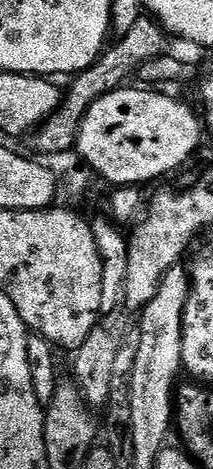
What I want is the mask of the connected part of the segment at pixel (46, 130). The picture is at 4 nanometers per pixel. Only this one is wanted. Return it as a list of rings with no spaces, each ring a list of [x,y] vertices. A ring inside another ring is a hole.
[[[144,17],[136,21],[131,32],[117,40],[118,44],[114,48],[111,46],[103,50],[101,59],[71,82],[75,83],[71,85],[70,92],[68,90],[65,92],[62,104],[46,118],[41,127],[33,132],[32,140],[34,139],[34,147],[39,151],[39,156],[74,151],[78,146],[78,130],[82,128],[82,122],[91,105],[100,97],[119,90],[129,80],[126,78],[129,75],[137,76],[148,61],[167,54],[166,39],[168,40],[168,32],[160,26],[157,19]]]

